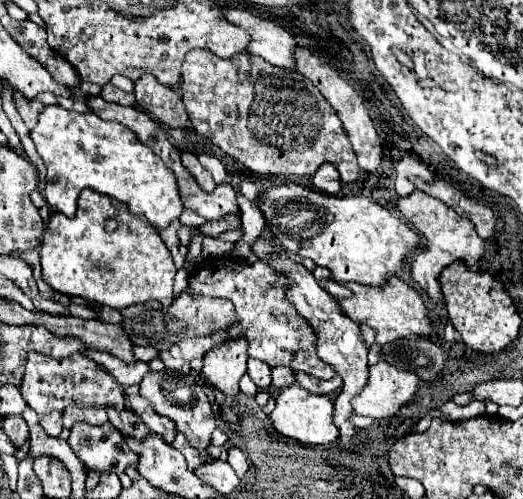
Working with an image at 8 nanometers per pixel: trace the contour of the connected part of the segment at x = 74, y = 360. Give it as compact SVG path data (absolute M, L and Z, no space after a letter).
M31 351L27 355L25 375L23 375L19 389L27 405L37 411L41 427L51 437L59 437L63 429L63 411L69 405L91 405L91 407L103 407L103 409L113 407L117 411L125 409L123 387L99 363L83 355L69 355L65 359L53 359L53 357L37 355L35 351Z

